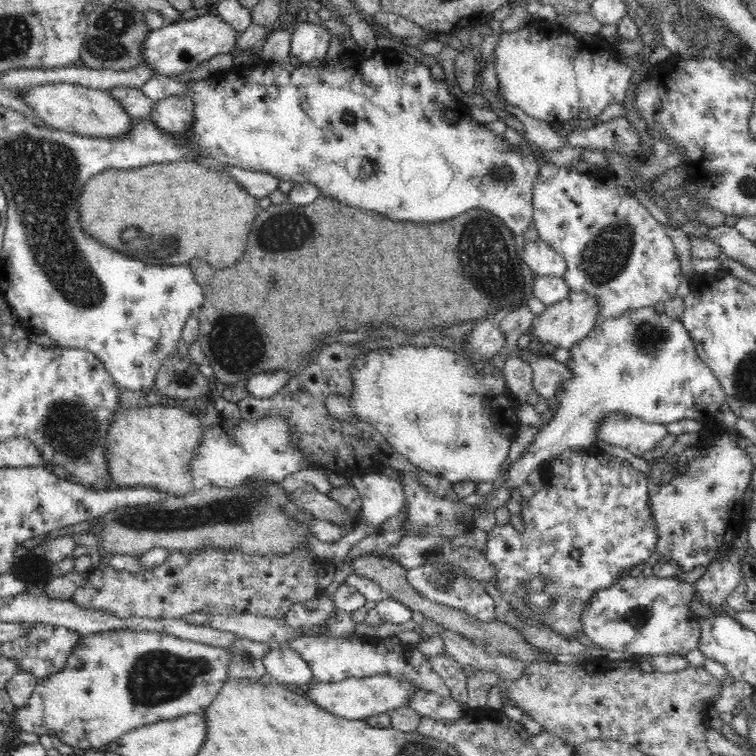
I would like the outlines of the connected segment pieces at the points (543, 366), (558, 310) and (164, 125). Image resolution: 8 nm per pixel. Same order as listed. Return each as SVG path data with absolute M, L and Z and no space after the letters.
M539 352L525 353L533 370L532 388L540 398L549 400L556 395L556 388L560 382L572 378L572 371L567 364L542 356Z
M571 292L564 300L547 306L540 316L531 324L532 338L540 344L548 344L554 348L570 350L576 342L586 338L596 326L595 320L599 306L597 300L585 292Z
M170 96L158 100L149 118L166 134L184 136L194 124L193 100L190 96Z

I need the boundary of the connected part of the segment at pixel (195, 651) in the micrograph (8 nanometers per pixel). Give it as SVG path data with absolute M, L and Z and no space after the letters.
M120 629L86 635L81 638L79 645L73 650L72 654L70 654L66 666L64 666L60 672L56 672L56 674L52 674L52 676L48 676L48 678L39 680L38 684L36 684L35 691L32 692L32 696L30 696L30 700L28 700L28 704L12 713L12 722L16 730L34 733L38 736L55 736L58 740L69 744L74 749L106 749L108 744L114 742L116 739L120 739L124 734L136 728L141 728L140 726L148 726L148 724L154 724L162 720L175 719L176 717L190 713L204 713L206 708L214 702L216 696L220 694L224 682L229 678L228 670L230 670L230 660L232 660L232 651L230 651L230 649L213 647L212 645L192 642L191 640L182 640L180 637L168 633Z

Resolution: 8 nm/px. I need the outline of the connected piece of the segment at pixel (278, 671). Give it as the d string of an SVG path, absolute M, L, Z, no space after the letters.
M288 643L275 645L263 656L263 663L272 680L284 686L314 682L308 663Z

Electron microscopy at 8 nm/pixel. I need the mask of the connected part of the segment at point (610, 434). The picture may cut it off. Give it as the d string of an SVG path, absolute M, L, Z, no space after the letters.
M621 413L606 415L596 429L597 440L626 449L637 457L658 449L668 433L666 424L652 424Z

